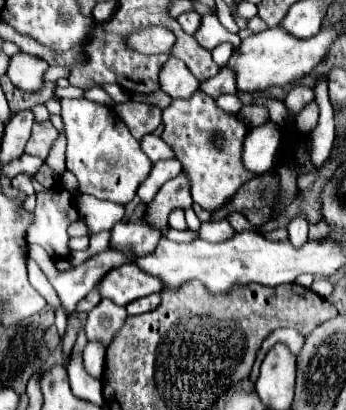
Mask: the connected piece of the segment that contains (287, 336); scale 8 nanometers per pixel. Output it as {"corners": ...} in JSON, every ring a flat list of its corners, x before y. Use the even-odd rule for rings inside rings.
{"corners":[[281,328,281,330,271,332,271,334,265,338,263,346,259,348,259,352,257,352,257,358,255,358,251,376,249,376,251,382,257,382,257,378,259,378,259,366,261,366,261,362,263,362,265,354,267,354,275,344,285,344,287,348,297,348,297,352,299,352,301,346,303,346,303,336,297,334,297,330,291,330,291,328]]}

